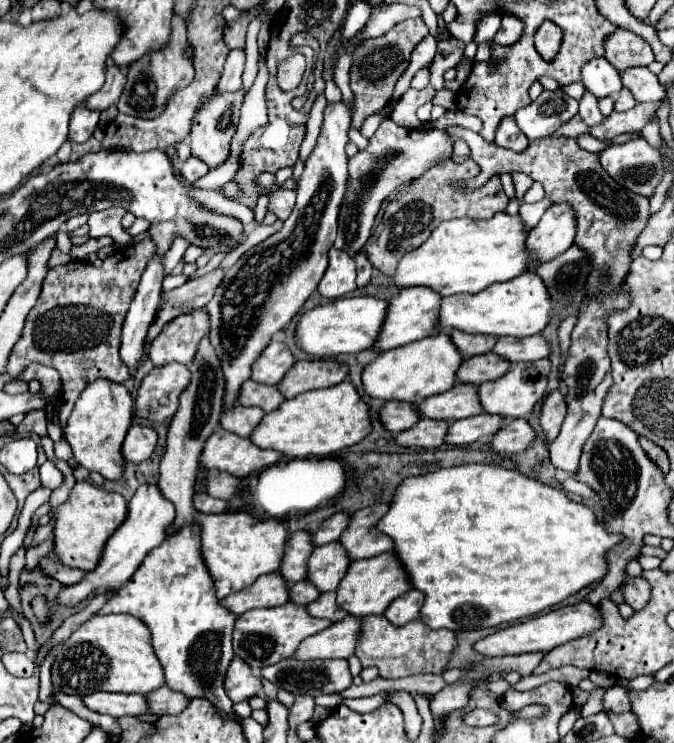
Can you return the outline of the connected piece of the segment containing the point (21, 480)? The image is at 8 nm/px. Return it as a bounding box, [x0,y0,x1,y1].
[4,468,40,532]

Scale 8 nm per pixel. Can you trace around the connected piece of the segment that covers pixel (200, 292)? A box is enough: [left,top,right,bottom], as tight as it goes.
[148,268,224,344]

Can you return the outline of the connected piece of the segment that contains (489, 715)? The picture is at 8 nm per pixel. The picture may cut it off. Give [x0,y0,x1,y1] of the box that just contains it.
[464,710,498,726]

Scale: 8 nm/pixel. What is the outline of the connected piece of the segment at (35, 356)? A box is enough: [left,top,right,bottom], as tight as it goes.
[8,240,156,432]

